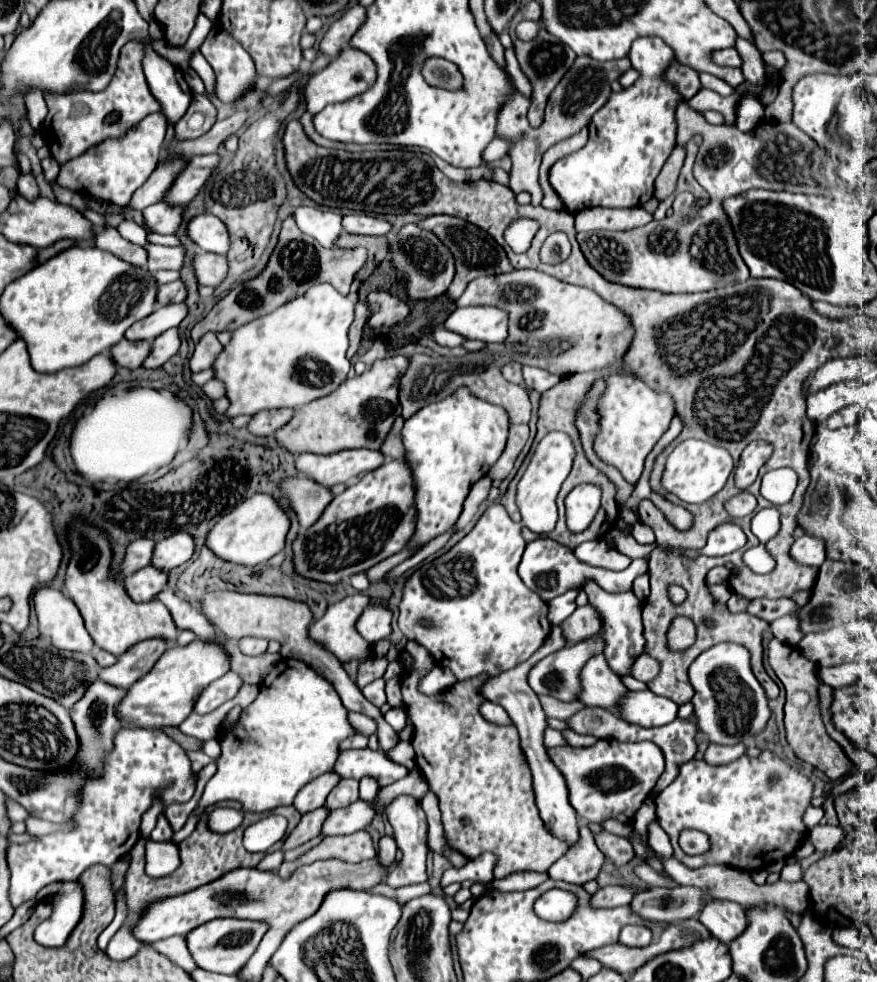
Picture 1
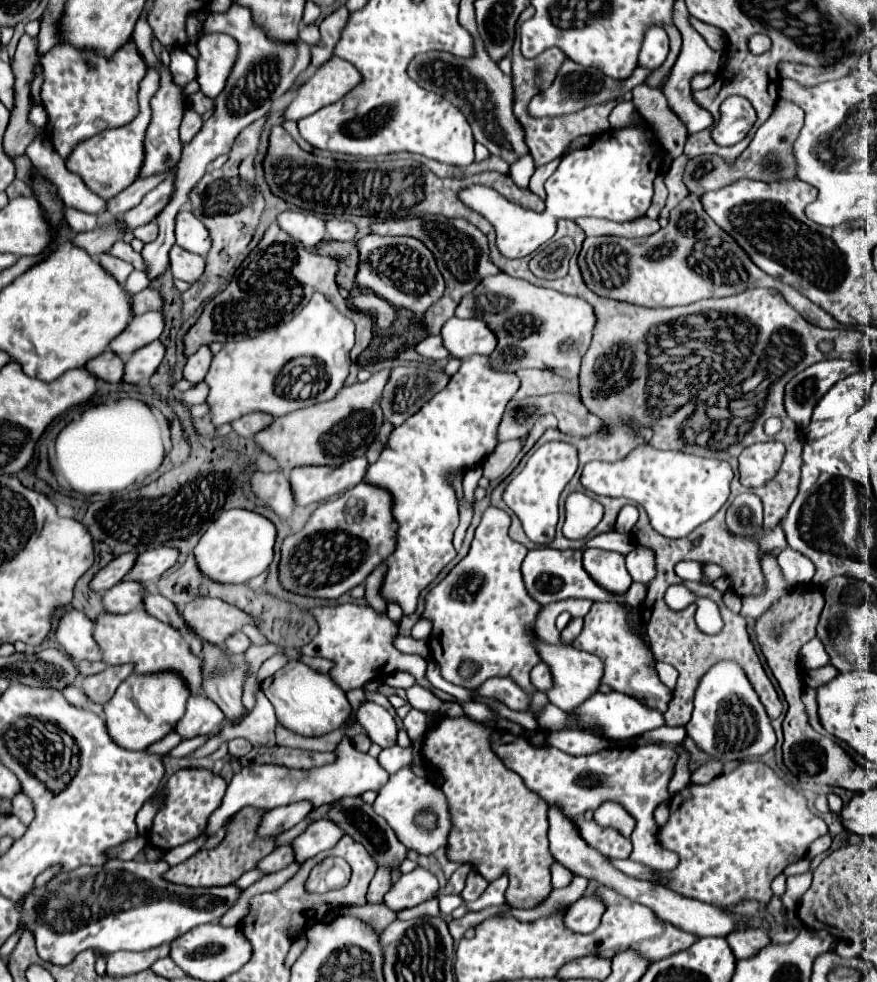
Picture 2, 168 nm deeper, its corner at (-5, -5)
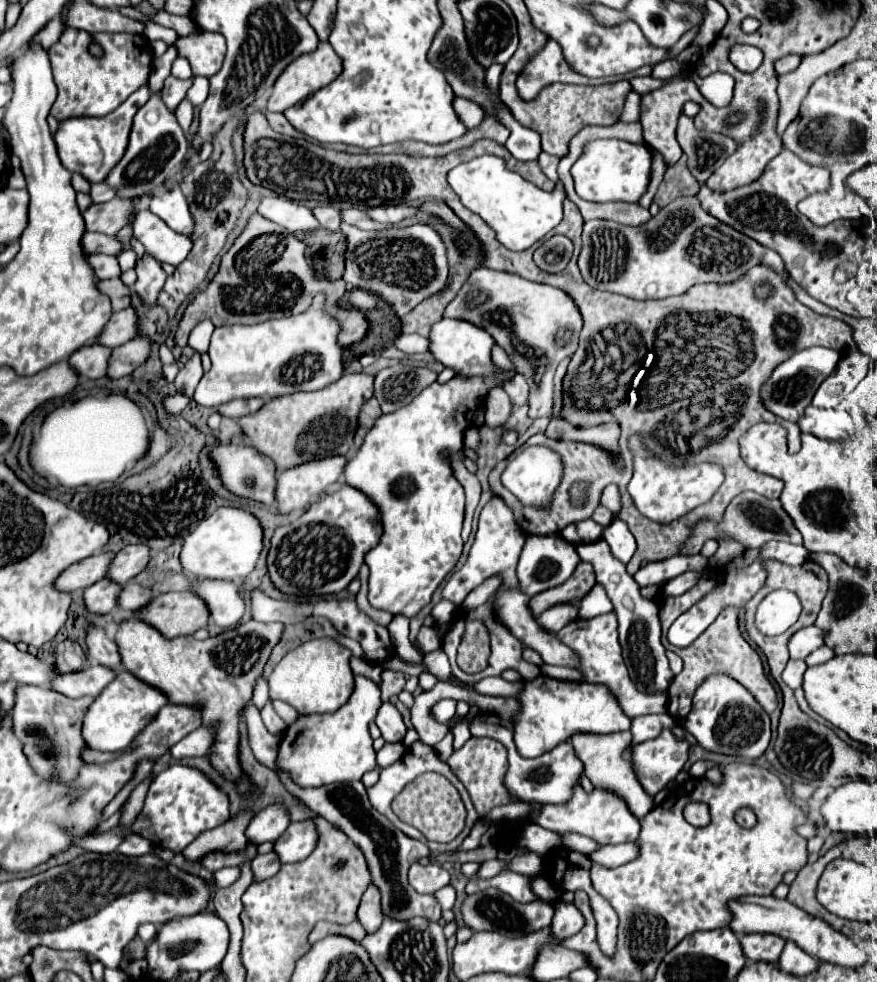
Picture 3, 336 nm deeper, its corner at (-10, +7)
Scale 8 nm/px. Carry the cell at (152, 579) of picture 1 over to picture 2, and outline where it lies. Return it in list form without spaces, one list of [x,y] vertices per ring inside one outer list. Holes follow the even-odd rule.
[[[121,581],[119,585],[113,585],[109,591],[103,593],[103,607],[107,613],[129,613],[133,609],[141,607],[143,589],[137,581]]]

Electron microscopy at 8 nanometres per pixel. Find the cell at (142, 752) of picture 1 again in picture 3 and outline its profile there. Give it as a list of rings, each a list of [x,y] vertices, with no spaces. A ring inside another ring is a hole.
[[[18,685],[16,687],[16,703],[12,709],[12,731],[24,745],[24,755],[30,767],[44,779],[60,777],[60,781],[68,787],[76,781],[84,759],[82,749],[86,741],[82,737],[82,721],[92,705],[92,697],[70,699],[50,687],[38,685]]]

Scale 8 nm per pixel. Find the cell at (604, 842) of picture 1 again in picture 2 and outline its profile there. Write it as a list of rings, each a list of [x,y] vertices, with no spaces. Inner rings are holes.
[[[583,815],[573,819],[579,837],[583,837],[583,841],[587,845],[593,845],[593,849],[597,849],[599,853],[603,853],[605,857],[613,857],[613,859],[627,859],[633,851],[631,847],[631,839],[623,837],[619,831],[611,829],[611,827],[601,827],[595,823],[595,819],[585,821]]]

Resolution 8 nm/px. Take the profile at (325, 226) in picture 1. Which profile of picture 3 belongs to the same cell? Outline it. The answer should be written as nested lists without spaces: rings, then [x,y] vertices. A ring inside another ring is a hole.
[[[284,195],[262,199],[258,213],[264,215],[266,219],[278,223],[280,227],[288,229],[290,233],[304,233],[304,231],[320,229],[320,223],[314,217],[310,207],[306,207],[298,201],[292,201]]]

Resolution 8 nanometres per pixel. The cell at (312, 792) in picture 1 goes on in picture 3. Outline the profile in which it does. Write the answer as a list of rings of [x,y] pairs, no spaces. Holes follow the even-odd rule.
[[[268,805],[262,809],[246,829],[248,841],[260,845],[264,841],[276,841],[290,825],[290,811],[286,805]]]

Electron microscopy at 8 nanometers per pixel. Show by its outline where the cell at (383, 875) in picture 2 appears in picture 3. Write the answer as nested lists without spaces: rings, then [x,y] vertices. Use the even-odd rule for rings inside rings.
[[[370,885],[366,893],[362,895],[362,903],[358,907],[358,919],[366,927],[368,933],[374,933],[380,927],[384,915],[382,915],[382,905],[380,905],[380,891],[376,885]]]

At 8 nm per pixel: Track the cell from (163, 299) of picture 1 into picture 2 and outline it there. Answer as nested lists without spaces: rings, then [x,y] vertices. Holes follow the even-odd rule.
[[[143,289],[143,291],[131,295],[131,313],[133,315],[143,315],[147,311],[159,311],[161,305],[163,305],[163,301],[155,289]]]

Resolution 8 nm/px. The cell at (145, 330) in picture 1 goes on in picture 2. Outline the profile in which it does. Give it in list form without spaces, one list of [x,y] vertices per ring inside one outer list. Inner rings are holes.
[[[151,311],[145,315],[133,317],[129,321],[127,329],[123,329],[123,333],[119,333],[119,337],[115,337],[115,341],[111,341],[111,351],[117,353],[119,357],[127,359],[133,351],[159,339],[161,331],[163,331],[163,313],[161,311]]]

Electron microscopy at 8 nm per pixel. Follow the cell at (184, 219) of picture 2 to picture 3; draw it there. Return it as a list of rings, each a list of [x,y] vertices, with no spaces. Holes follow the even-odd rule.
[[[180,189],[164,191],[160,197],[152,197],[150,211],[166,221],[168,227],[172,227],[176,233],[182,233],[186,237],[192,237],[194,231],[194,217],[188,209],[186,197]]]

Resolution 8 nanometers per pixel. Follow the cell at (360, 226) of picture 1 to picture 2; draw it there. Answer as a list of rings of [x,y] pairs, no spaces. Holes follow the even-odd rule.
[[[329,219],[327,221],[327,239],[335,241],[355,241],[355,225],[341,219]]]

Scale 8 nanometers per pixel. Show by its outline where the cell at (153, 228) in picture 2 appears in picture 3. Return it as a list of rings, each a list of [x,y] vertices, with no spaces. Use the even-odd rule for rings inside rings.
[[[150,209],[140,211],[134,219],[134,237],[150,251],[158,261],[178,267],[192,251],[190,237],[176,235],[160,217]]]

